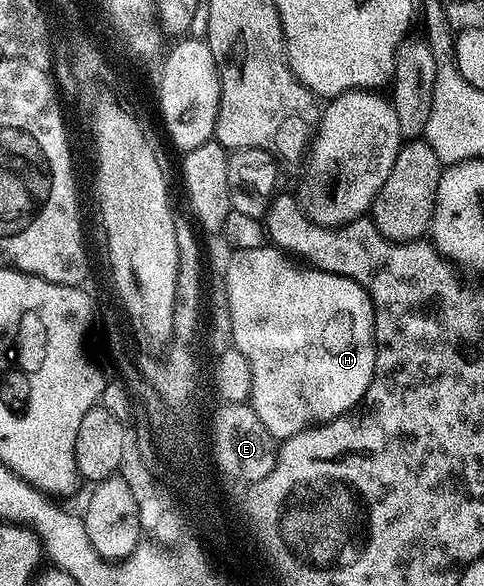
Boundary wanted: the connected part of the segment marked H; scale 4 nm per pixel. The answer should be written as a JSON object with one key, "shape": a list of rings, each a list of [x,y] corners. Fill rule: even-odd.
{"shape":[[[269,244],[254,250],[238,250],[232,256],[226,268],[232,345],[243,352],[249,365],[249,402],[255,416],[263,420],[263,428],[274,440],[284,440],[300,430],[350,413],[367,392],[375,372],[377,341],[373,339],[373,302],[369,291],[353,278],[298,264],[288,253]]]}

